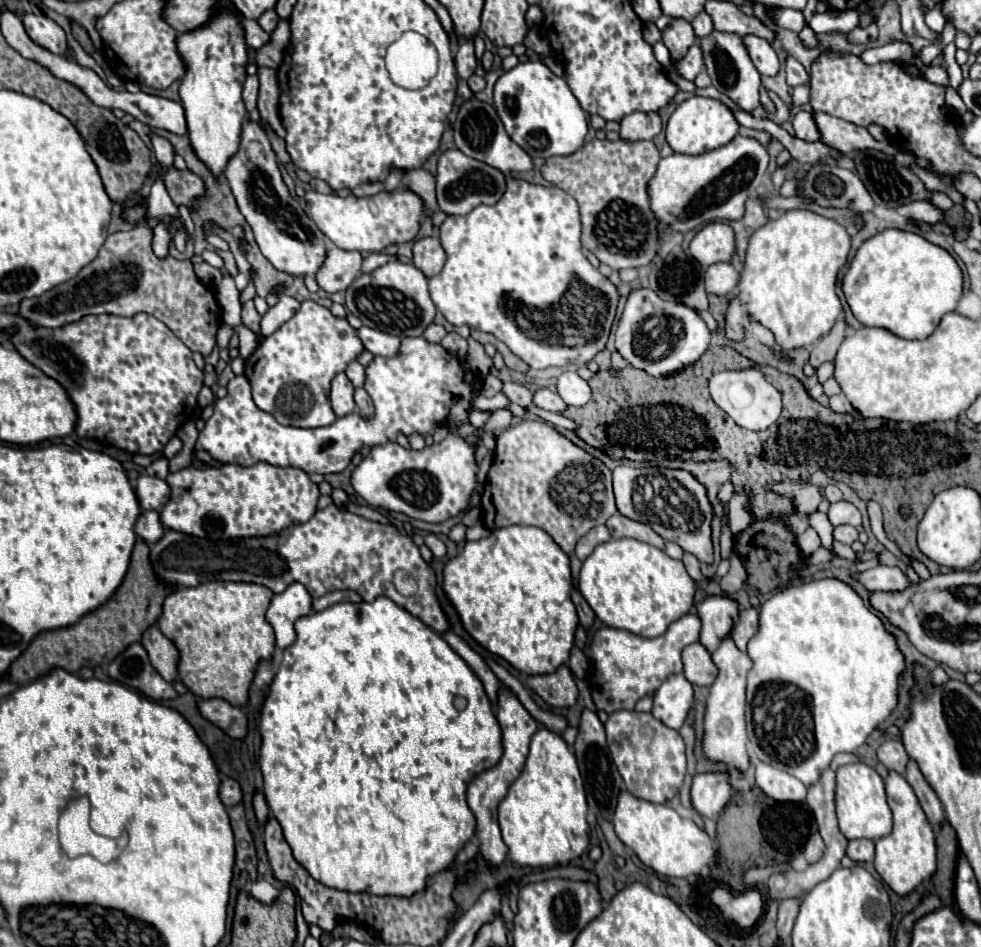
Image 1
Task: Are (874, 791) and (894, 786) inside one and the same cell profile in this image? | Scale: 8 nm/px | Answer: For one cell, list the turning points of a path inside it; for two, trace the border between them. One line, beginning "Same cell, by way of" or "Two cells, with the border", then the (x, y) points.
Two cells, with the border (877, 840), (883, 838), (883, 836), (888, 836), (893, 825), (893, 815), (889, 804), (887, 804), (884, 779)

